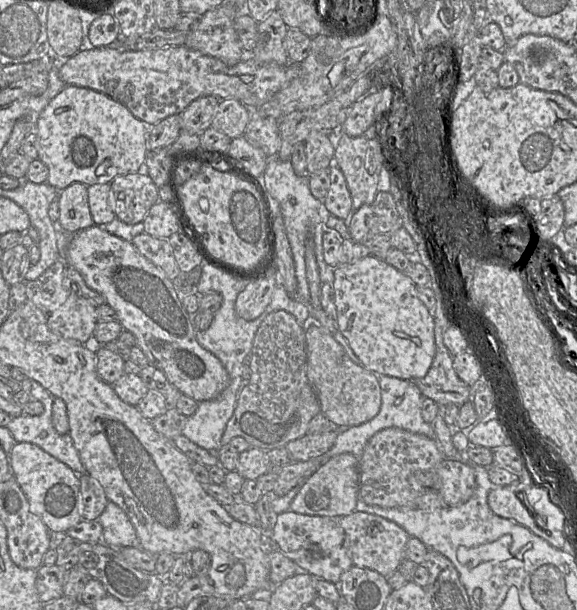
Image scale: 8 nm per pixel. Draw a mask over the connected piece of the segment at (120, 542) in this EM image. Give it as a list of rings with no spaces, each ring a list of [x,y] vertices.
[[[107,503],[98,521],[103,529],[101,541],[106,545],[116,549],[139,546],[133,524],[115,503]]]

